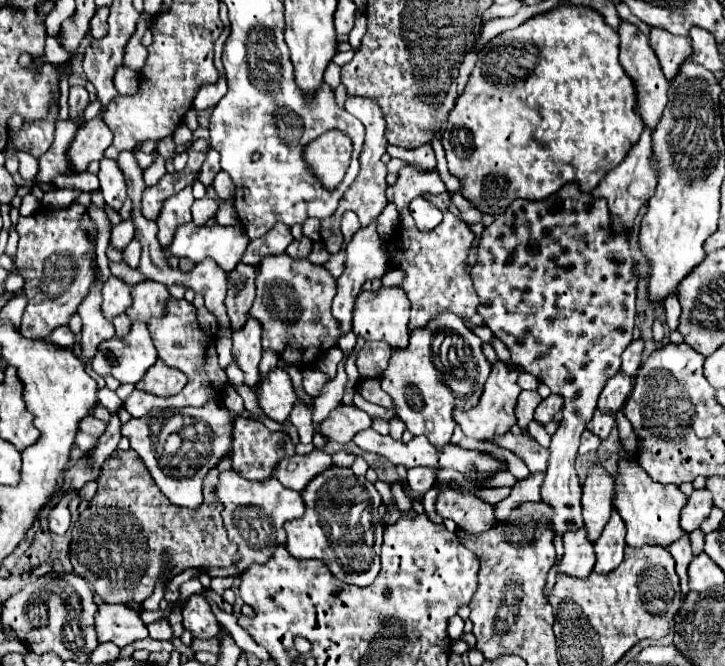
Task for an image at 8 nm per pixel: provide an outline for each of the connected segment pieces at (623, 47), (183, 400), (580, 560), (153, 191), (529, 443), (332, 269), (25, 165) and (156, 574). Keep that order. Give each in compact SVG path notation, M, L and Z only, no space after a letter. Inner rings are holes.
M622 22L618 28L618 34L620 34L620 64L624 66L626 74L632 78L636 96L638 96L634 110L640 116L642 124L654 130L668 104L668 80L662 76L662 68L658 68L658 58L654 56L648 44L648 36L640 34L640 30L630 22Z
M170 298L166 316L162 320L154 320L154 324L148 324L148 330L150 330L150 336L152 336L154 346L158 350L158 358L162 362L170 364L172 368L178 368L180 372L184 372L188 382L182 388L182 392L178 392L176 396L170 396L170 398L150 396L142 390L134 390L124 402L124 408L132 414L132 418L142 418L150 410L156 410L156 408L164 410L164 408L198 406L198 404L206 404L206 400L210 400L210 396L222 396L226 372L218 366L218 354L216 354L214 338L210 340L204 334L204 330L200 328L200 324L196 320L196 308L190 302Z
M584 528L564 536L564 558L558 564L558 574L586 578L594 568L594 544L586 540Z
M162 184L146 188L144 196L142 196L142 216L146 216L148 220L156 220L162 210L164 200L168 200L168 194L162 188Z
M508 432L506 436L496 436L494 444L510 452L514 452L518 458L522 458L526 462L526 466L530 468L530 472L546 472L548 468L548 458L550 452L546 448L542 448L534 438L530 438L528 434L520 434L514 436Z
M340 250L338 254L330 256L330 260L326 262L326 270L328 270L334 278L338 278L338 276L344 272L344 264L346 264L346 250Z
M7 148L4 152L5 157L15 155L19 160L19 174L25 180L30 180L39 170L38 160L28 152L20 150L11 150L14 148Z
M116 450L104 464L98 478L98 492L90 500L90 508L80 514L78 522L72 528L72 544L70 544L70 560L74 566L74 572L82 576L94 592L104 602L144 602L152 592L160 578L172 580L176 574L194 568L194 566L230 566L232 558L238 550L234 542L228 540L228 532L222 524L220 512L224 510L222 502L216 496L216 484L218 484L220 472L214 468L210 476L206 478L204 488L204 504L200 508L174 508L162 492L158 492L158 486L154 480L150 480L150 472L146 472L146 466L142 464L140 456L136 456L134 450L122 452ZM164 554L168 556L170 566L164 566Z

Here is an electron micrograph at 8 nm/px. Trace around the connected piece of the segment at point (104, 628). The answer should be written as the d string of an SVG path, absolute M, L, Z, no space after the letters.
M100 604L96 612L96 634L98 642L114 642L124 648L148 636L140 614L126 608L124 604Z

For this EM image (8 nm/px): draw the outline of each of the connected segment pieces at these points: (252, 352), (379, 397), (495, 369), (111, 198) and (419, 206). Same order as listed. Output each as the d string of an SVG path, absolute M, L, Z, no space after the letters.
M248 318L242 332L234 332L234 346L232 346L232 358L238 364L238 368L244 372L244 386L252 388L258 380L258 364L262 358L262 346L260 346L260 332L262 326L254 322L254 318Z
M366 378L360 386L358 386L358 394L372 402L372 404L380 404L380 406L392 406L390 396L386 396L386 392L380 388L380 378Z
M498 362L492 366L492 372L484 384L482 400L478 402L478 406L472 408L470 412L460 412L460 410L454 412L454 422L462 428L464 436L470 436L476 440L492 440L496 434L506 434L516 424L514 406L516 406L518 394L522 392L522 388L516 384L516 378L518 378L518 370L508 370L504 362Z
M104 158L100 162L98 178L100 178L100 190L104 194L106 206L110 206L114 212L118 212L122 208L122 202L126 200L126 182L122 180L118 162Z
M412 200L410 214L412 214L418 230L422 230L422 232L430 232L442 222L442 212L428 200Z

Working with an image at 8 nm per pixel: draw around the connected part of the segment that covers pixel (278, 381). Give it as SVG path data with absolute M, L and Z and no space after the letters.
M274 368L260 382L260 388L258 388L260 408L268 418L284 424L294 408L294 402L296 402L296 392L292 388L290 376L284 370Z

